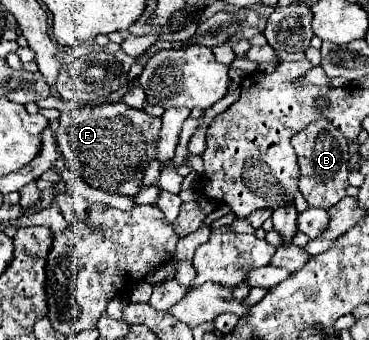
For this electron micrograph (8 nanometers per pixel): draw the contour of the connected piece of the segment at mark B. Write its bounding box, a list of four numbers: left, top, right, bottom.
[291,121,349,209]

